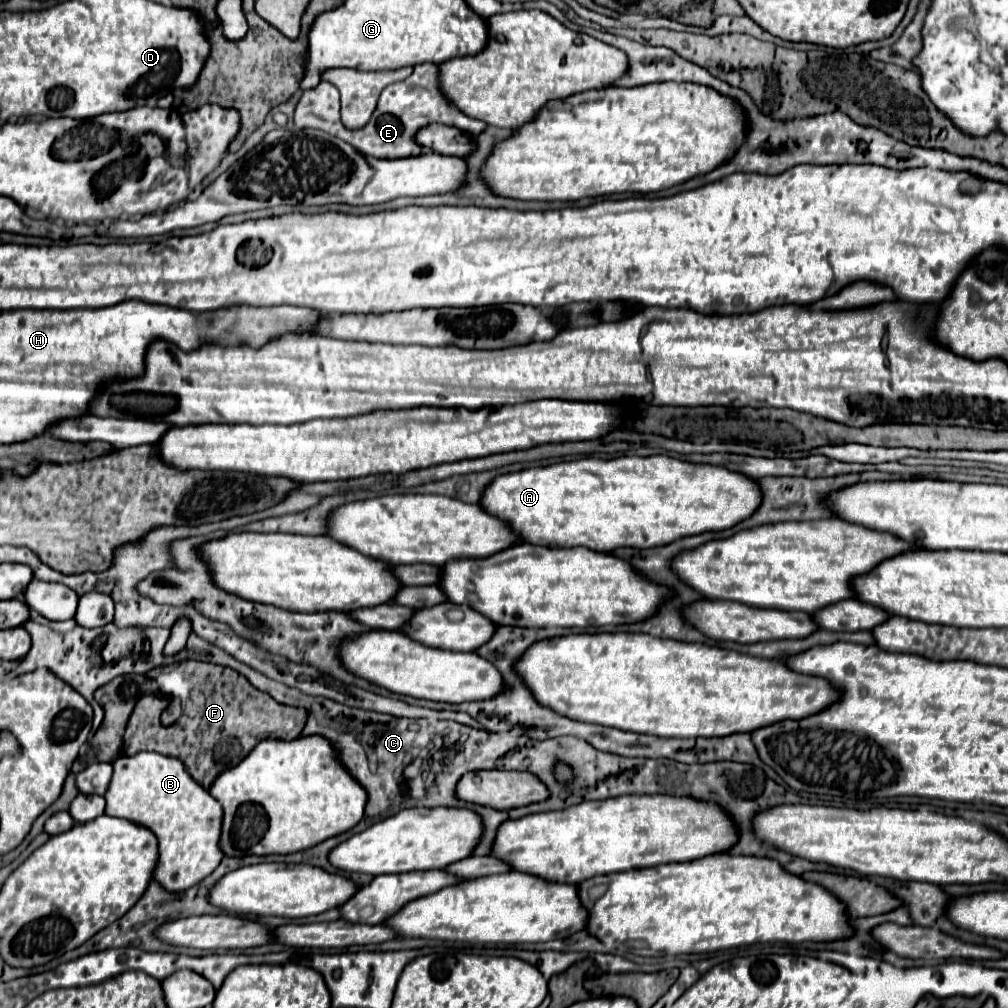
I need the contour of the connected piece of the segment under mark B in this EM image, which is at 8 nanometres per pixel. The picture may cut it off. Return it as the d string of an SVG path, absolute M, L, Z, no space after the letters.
M155 751L117 757L105 799L105 815L135 821L157 835L159 863L153 879L163 883L169 891L189 889L189 885L213 873L225 857L219 847L223 807L191 777L185 763L177 757L165 757Z

